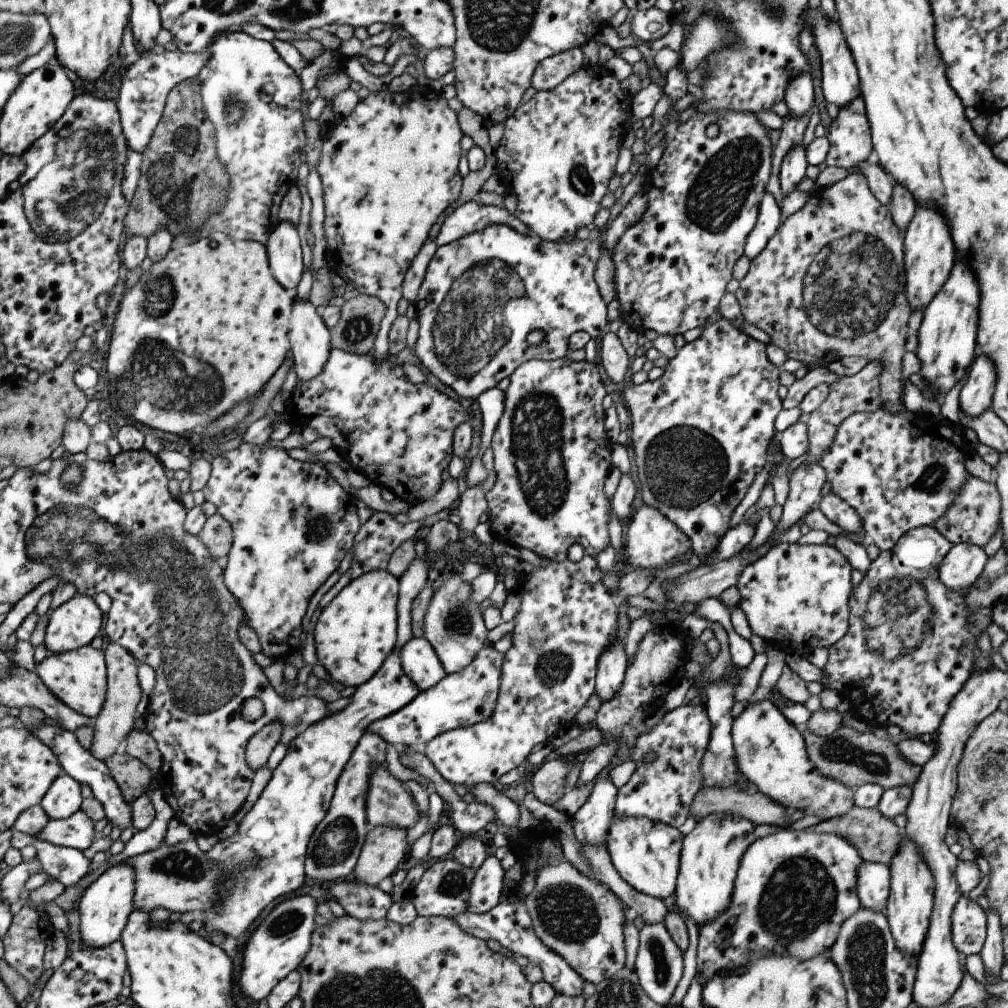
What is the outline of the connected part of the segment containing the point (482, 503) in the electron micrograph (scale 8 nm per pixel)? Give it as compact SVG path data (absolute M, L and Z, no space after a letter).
M480 485L468 487L459 499L457 514L460 515L461 534L472 533L480 523L482 514L489 511L486 492Z

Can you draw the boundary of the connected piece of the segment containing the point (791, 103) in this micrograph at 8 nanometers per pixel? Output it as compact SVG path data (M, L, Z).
M810 73L794 74L796 79L791 80L791 84L785 93L785 104L789 109L789 114L794 117L804 117L809 109L814 106L814 90Z

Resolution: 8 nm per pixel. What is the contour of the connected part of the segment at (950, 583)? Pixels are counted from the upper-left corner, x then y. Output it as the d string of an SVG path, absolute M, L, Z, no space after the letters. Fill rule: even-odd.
M969 543L952 546L938 568L941 584L952 592L974 587L987 564L987 555L982 547Z

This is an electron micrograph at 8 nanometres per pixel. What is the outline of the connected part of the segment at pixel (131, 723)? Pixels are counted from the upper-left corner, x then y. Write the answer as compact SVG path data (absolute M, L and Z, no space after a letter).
M110 643L104 651L107 667L107 692L100 713L93 718L93 738L89 752L100 761L122 750L127 734L135 729L137 707L142 698L142 690L137 678L138 662L122 646Z

